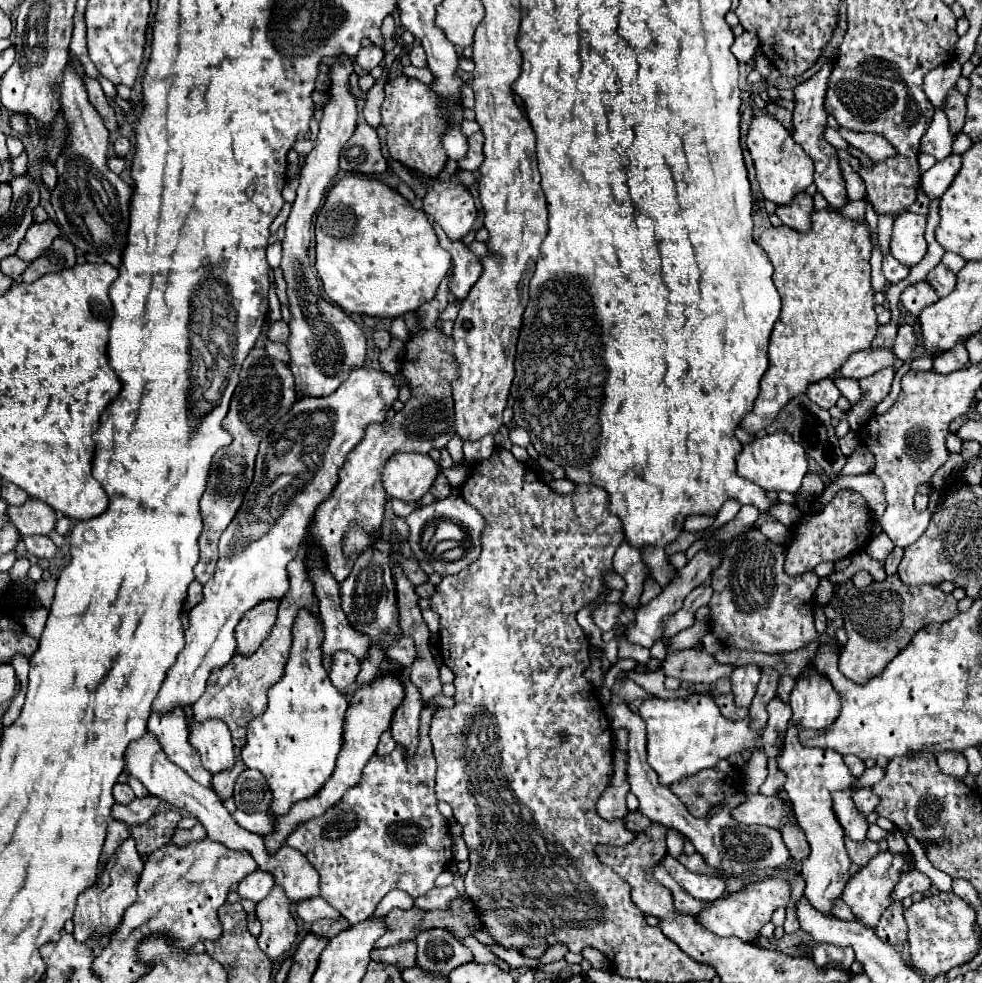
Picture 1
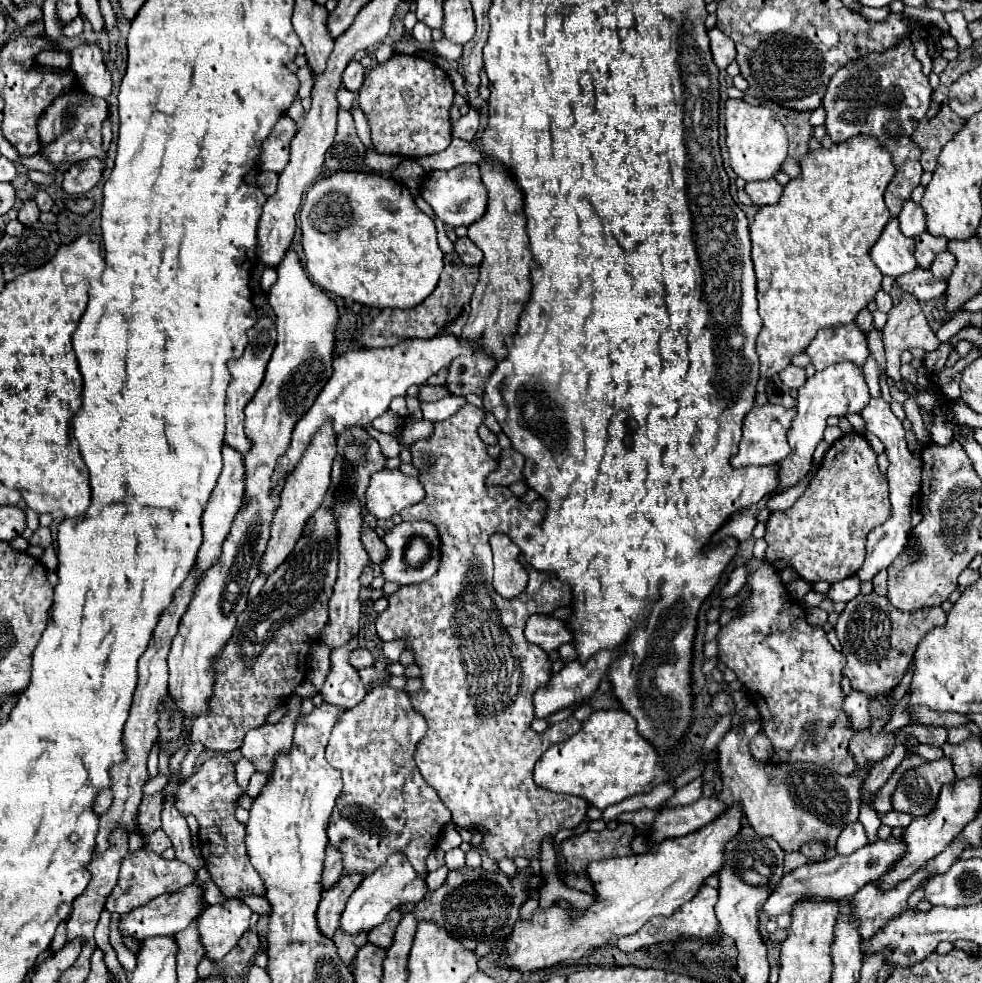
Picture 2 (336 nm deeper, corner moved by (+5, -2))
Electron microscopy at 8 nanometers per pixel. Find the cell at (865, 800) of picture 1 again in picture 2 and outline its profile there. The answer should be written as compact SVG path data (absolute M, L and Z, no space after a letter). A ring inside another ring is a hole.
M869 729L855 731L849 743L849 755L853 757L857 769L851 775L859 779L867 779L873 765L885 759L885 755L889 755L893 747L893 737L895 733L885 733L885 731L881 731L879 735L871 735Z

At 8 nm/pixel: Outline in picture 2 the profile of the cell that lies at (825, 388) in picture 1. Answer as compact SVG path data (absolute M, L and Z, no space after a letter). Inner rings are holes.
M795 365L787 367L785 371L781 371L779 377L781 377L781 381L783 381L787 387L791 387L791 389L799 389L799 387L803 387L805 381L807 381L805 371L803 371L801 367L795 367Z

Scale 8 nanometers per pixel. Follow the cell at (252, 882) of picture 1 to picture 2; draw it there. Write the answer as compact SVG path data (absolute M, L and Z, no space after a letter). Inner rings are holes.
M237 897L209 905L203 911L199 917L199 931L209 959L219 961L237 945L241 935L249 929L251 913L253 911Z

